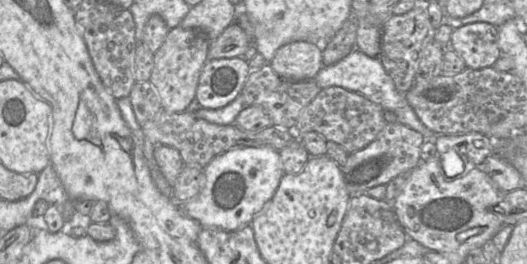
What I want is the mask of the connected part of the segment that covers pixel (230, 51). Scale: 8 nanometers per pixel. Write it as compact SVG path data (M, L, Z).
M230 24L216 39L209 41L208 59L243 57L252 41L237 24Z

